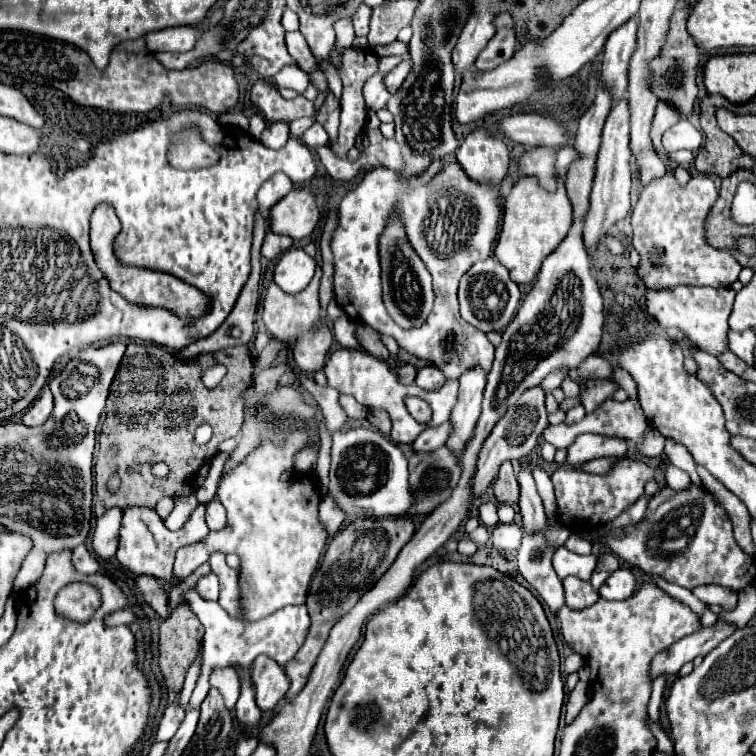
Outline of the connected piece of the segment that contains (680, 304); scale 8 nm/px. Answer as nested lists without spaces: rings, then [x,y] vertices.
[[[677,286],[675,290],[651,292],[647,290],[647,310],[663,328],[679,328],[685,338],[691,340],[699,350],[713,356],[729,350],[729,314],[733,308],[735,290],[733,288],[695,288],[695,286]]]

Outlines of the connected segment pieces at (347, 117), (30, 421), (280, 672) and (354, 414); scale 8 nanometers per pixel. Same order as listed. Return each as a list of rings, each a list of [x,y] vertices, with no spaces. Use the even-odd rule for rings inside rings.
[[[345,48],[341,54],[341,66],[337,66],[337,74],[343,82],[343,94],[341,94],[341,126],[339,126],[339,136],[337,140],[329,142],[327,146],[333,150],[335,156],[339,158],[347,158],[349,150],[355,146],[357,136],[365,130],[367,124],[367,106],[363,100],[363,84],[365,80],[377,72],[379,66],[379,58],[373,52],[365,52],[365,50],[355,50],[355,48]]]
[[[45,386],[43,388],[43,396],[39,396],[33,402],[33,406],[23,414],[21,420],[23,420],[25,426],[39,426],[39,424],[43,424],[49,418],[51,410],[53,410],[53,396],[51,396],[49,388]]]
[[[267,656],[253,660],[251,680],[255,686],[257,706],[263,712],[273,710],[289,690],[289,678],[285,676],[285,670]]]
[[[341,396],[339,402],[341,402],[341,406],[345,408],[347,416],[351,416],[351,418],[365,418],[367,412],[369,412],[369,410],[367,410],[363,404],[359,404],[353,396]]]

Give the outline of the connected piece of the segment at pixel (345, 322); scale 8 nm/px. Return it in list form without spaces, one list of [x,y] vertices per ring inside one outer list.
[[[341,316],[335,324],[333,324],[333,334],[335,334],[335,340],[341,342],[343,348],[361,348],[361,342],[357,338],[357,326],[355,322],[351,322],[349,316]]]

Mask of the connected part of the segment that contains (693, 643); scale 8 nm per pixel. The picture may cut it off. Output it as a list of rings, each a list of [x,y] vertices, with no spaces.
[[[717,620],[713,628],[701,628],[683,640],[675,642],[669,650],[657,654],[651,664],[651,674],[669,674],[675,676],[683,664],[691,662],[695,656],[705,656],[709,654],[721,640],[725,640],[729,634],[733,634],[733,626]]]

